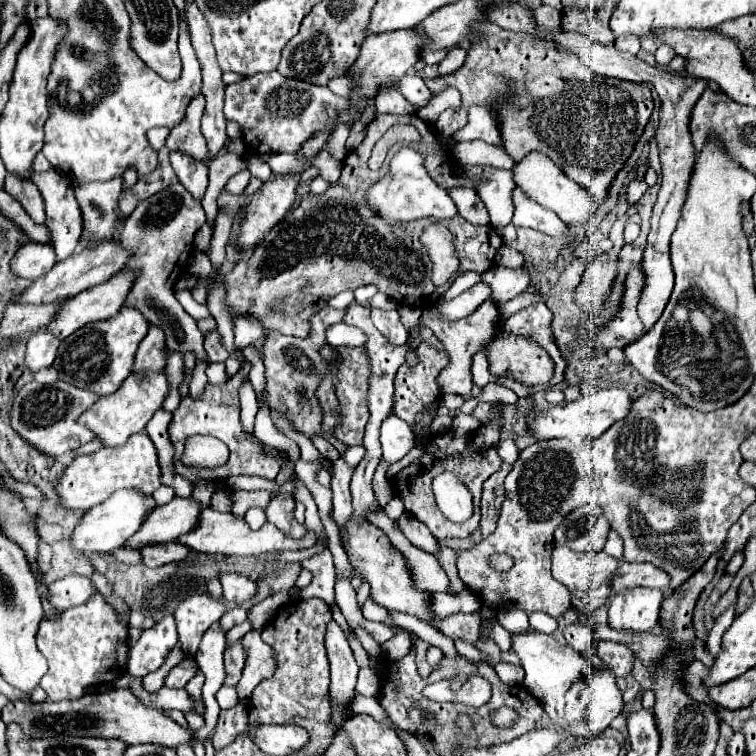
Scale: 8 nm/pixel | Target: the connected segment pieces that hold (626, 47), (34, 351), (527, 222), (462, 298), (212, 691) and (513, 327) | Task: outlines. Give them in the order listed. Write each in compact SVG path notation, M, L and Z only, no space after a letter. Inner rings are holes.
M618 37L616 39L616 47L620 51L628 51L628 53L636 55L640 51L640 39L638 37Z
M36 333L36 337L30 337L26 345L26 359L24 365L32 371L38 373L40 369L46 369L54 363L56 349L58 349L56 337L48 337L48 333Z
M520 187L514 189L514 205L516 205L514 219L512 219L510 227L504 229L506 243L512 241L512 231L516 227L532 227L532 229L542 231L542 233L556 237L556 239L566 235L566 225L558 219L558 215L544 209L542 205L534 203L530 197L526 197L526 193Z
M476 283L474 287L466 289L464 293L460 293L458 297L450 299L450 301L438 301L436 309L440 311L440 319L444 321L458 321L468 317L470 313L476 311L476 307L480 303L484 303L490 297L490 287L484 283Z
M218 621L208 627L196 653L198 667L206 677L202 687L206 709L203 715L205 723L193 732L195 739L199 741L206 740L208 734L215 728L221 711L216 701L216 691L224 683L224 663L222 663L224 647L226 647L226 631L220 627L220 621Z
M538 301L538 303L530 305L530 307L518 311L510 319L506 319L502 323L502 329L506 333L534 337L538 344L548 352L555 363L554 374L549 382L549 385L552 386L564 379L566 363L556 343L554 343L554 339L552 339L550 323L552 323L552 313L548 311L548 307L542 301Z

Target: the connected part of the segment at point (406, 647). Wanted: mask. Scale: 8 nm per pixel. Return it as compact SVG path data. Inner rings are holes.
M398 629L394 637L384 643L381 647L388 661L397 661L407 655L410 651L412 641L407 632Z

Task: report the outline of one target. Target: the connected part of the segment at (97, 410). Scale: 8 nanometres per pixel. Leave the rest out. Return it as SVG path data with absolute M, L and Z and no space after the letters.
M164 371L144 373L144 377L130 375L128 381L124 381L124 385L116 393L100 397L100 401L96 401L88 411L84 411L80 415L80 421L88 425L88 429L96 435L96 439L104 447L118 447L124 445L130 435L144 431L146 423L152 419L152 413L162 407L166 395L168 395L168 379L164 377Z

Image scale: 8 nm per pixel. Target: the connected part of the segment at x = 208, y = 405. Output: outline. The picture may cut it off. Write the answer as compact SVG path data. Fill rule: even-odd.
M250 363L244 365L244 371L242 373L236 373L232 379L228 379L226 383L220 383L220 385L206 385L204 387L204 393L202 397L198 399L192 399L190 395L186 395L178 409L172 413L172 421L170 421L170 427L168 427L168 435L170 435L170 441L174 445L174 467L176 467L176 473L180 473L184 479L188 481L224 481L232 475L260 475L264 479L270 479L274 481L276 479L276 473L278 473L278 467L280 467L280 459L272 459L272 457L266 457L260 449L260 445L248 435L244 433L242 425L240 425L240 401L238 401L238 387L242 383L242 379L248 375L250 371ZM192 435L212 435L212 437L218 437L222 439L222 443L226 443L226 447L230 449L230 459L224 467L220 469L214 469L214 471L196 471L196 469L188 469L184 465L178 465L178 459L180 459L180 453L184 451L184 441Z

